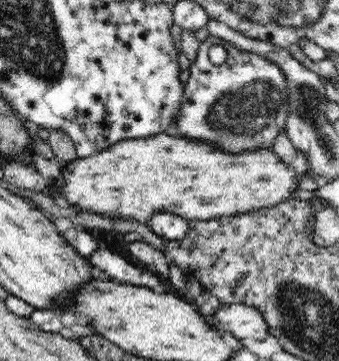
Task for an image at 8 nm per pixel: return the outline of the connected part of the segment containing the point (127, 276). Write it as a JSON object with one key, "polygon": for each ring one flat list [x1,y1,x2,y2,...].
{"polygon":[[97,249,88,260,91,265,91,273,95,277,114,277,114,279,120,279,122,284,132,283,135,286,149,287,157,292,166,291,166,281,154,273,150,275,150,273,130,265,118,253,112,253,112,251,106,251,106,249]]}

